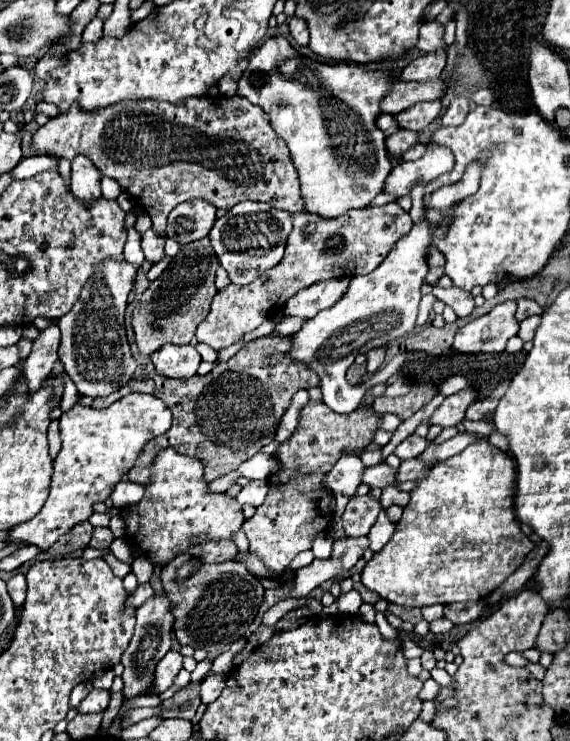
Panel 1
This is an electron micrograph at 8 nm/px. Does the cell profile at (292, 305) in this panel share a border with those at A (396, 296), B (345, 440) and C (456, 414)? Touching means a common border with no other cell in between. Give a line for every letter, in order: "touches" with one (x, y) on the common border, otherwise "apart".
A: touches (333, 304)
B: apart
C: apart

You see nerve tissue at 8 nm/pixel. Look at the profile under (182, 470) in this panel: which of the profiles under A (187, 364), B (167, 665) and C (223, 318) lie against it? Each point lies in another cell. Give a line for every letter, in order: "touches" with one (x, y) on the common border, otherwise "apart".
A: apart
B: apart
C: apart

